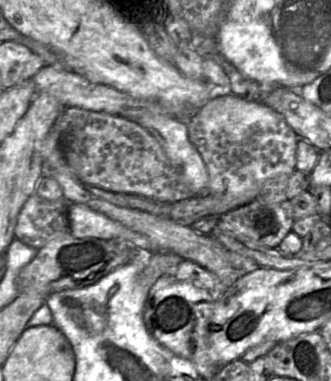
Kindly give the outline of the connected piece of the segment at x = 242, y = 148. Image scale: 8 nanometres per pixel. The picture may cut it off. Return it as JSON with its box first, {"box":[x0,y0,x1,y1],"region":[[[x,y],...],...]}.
{"box":[187,95,298,208],"region":[[[225,95],[208,101],[187,121],[189,139],[206,165],[209,194],[233,199],[236,208],[253,201],[269,179],[295,171],[298,136],[284,118],[261,102]]]}

